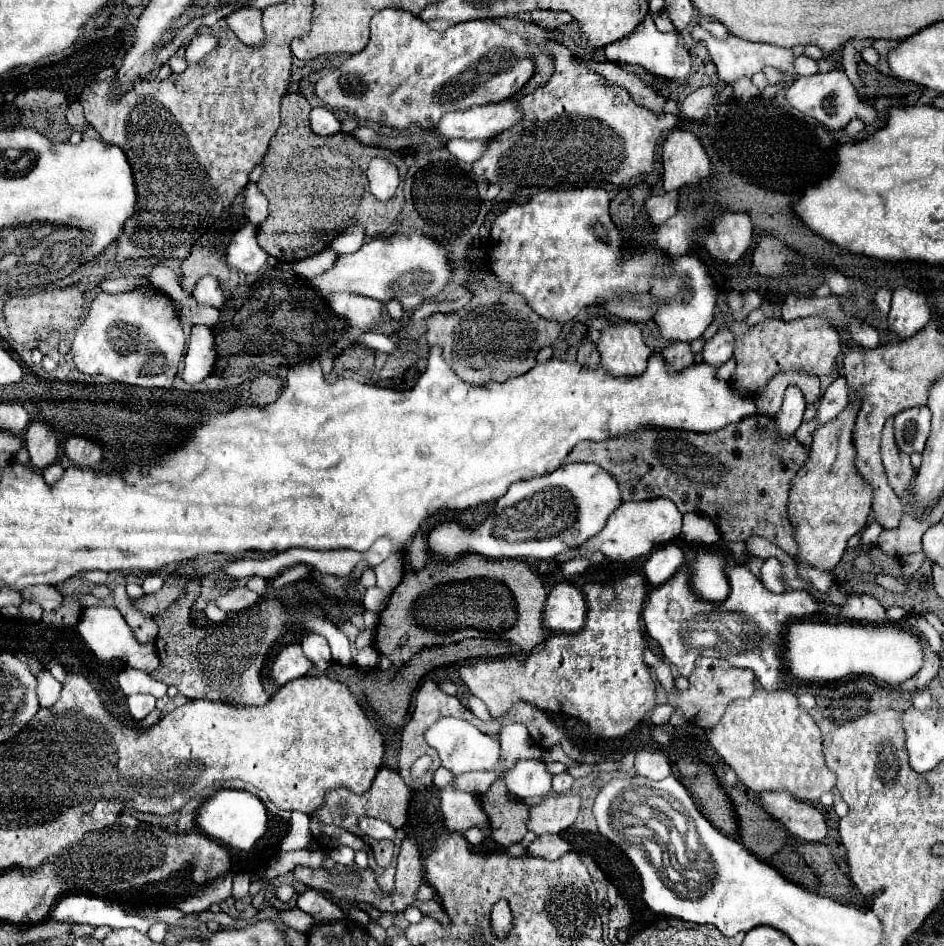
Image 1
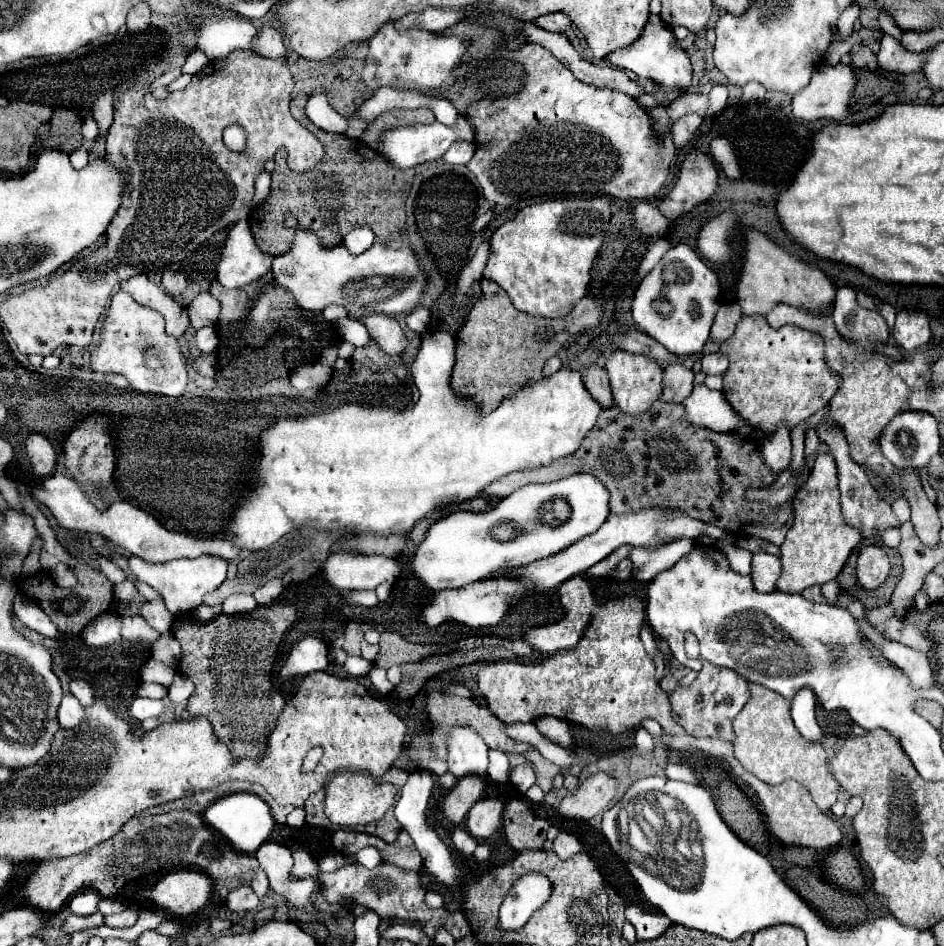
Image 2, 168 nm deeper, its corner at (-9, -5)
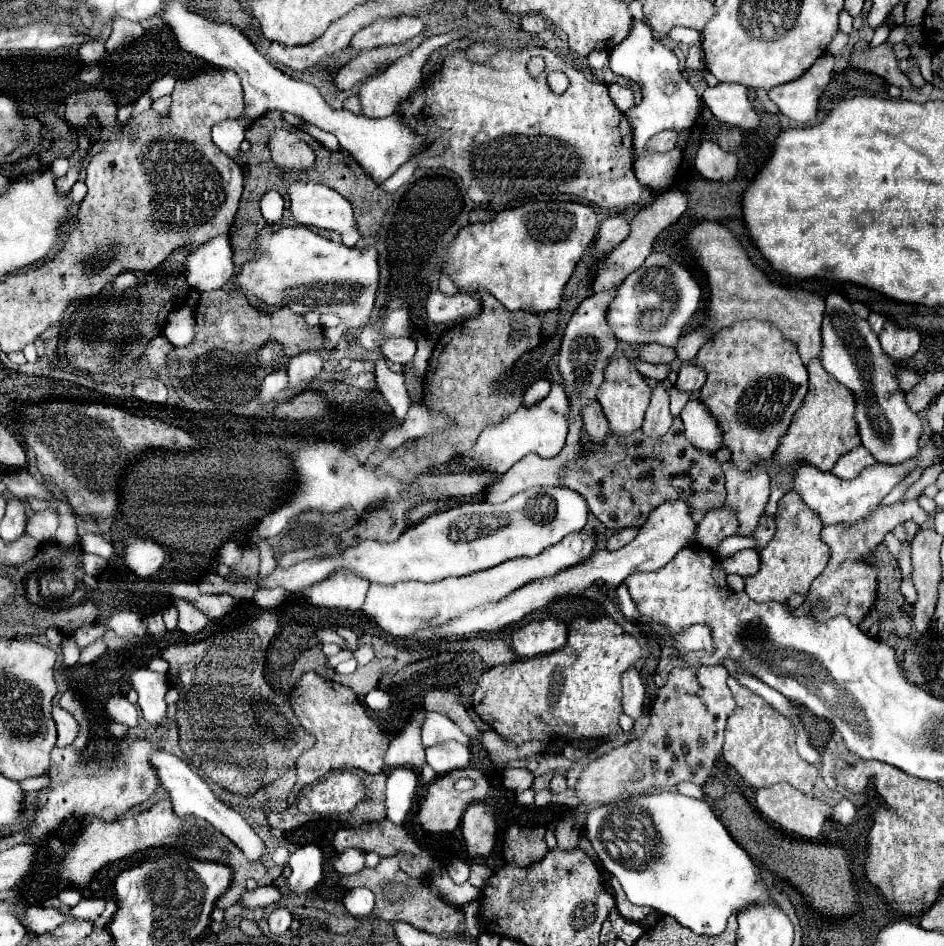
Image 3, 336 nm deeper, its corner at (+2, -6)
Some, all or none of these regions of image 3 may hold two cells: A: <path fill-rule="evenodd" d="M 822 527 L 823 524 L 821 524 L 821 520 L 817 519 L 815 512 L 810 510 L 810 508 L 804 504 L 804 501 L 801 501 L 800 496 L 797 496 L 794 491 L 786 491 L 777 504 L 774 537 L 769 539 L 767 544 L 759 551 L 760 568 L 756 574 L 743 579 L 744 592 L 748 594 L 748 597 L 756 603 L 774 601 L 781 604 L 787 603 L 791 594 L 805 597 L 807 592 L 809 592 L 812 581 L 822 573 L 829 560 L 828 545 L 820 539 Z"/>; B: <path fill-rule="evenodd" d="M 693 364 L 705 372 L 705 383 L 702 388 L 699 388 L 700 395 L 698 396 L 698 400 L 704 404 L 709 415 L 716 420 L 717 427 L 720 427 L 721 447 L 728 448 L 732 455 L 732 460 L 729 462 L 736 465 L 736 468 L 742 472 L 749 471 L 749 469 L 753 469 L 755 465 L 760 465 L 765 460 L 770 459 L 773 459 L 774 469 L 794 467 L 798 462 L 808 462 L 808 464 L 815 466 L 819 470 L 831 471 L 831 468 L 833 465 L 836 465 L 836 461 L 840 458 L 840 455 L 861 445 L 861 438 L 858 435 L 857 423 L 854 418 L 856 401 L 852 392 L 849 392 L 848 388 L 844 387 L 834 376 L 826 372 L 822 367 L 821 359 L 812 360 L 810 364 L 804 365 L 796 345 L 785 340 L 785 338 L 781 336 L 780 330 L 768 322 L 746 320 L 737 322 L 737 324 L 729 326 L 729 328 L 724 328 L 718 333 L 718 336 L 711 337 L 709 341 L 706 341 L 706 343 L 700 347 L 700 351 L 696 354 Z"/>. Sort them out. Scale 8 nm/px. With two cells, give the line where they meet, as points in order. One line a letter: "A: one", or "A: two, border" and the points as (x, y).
A: one
B: two, border (807, 365), (808, 388), (803, 402), (791, 417), (787, 430), (775, 447), (773, 458)

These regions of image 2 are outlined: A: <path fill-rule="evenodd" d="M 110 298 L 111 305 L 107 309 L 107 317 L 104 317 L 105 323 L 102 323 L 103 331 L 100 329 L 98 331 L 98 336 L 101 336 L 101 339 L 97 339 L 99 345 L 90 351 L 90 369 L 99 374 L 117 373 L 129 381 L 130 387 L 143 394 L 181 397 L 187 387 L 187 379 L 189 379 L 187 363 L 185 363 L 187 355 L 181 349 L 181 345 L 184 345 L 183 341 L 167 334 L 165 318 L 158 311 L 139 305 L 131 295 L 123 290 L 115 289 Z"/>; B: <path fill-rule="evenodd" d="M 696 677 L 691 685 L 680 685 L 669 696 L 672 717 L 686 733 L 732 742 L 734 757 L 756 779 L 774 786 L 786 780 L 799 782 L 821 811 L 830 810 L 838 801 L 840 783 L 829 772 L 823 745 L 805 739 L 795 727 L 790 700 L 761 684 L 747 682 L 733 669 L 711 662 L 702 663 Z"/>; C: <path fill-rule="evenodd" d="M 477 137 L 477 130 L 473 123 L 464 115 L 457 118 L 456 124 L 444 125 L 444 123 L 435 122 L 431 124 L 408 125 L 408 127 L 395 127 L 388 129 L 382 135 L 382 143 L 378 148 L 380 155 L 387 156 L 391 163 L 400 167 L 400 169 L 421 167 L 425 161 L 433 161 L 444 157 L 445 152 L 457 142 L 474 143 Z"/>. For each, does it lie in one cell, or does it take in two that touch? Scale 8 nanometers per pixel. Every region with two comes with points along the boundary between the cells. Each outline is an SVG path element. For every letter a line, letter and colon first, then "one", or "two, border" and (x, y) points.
A: one
B: two, border (748, 682), (750, 696), (731, 722), (733, 731), (732, 741)
C: one

